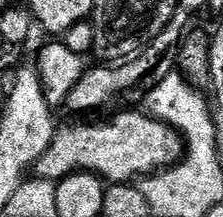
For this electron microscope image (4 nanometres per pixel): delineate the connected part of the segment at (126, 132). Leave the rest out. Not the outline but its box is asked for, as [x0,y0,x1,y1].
[34,112,185,184]

